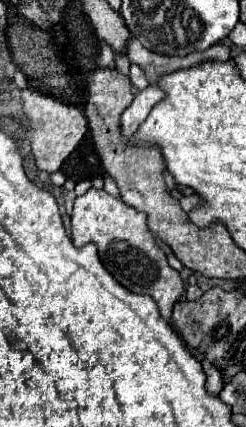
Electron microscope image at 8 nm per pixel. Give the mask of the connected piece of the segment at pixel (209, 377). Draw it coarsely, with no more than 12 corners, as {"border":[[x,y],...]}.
{"border":[[204,364],[206,390],[212,396],[218,396],[222,390],[222,380]]}

